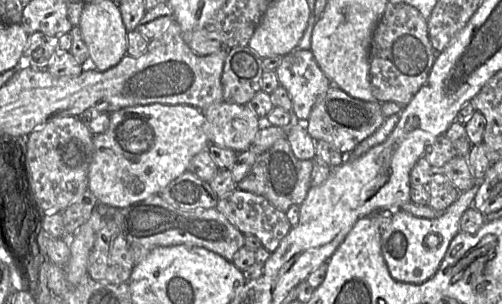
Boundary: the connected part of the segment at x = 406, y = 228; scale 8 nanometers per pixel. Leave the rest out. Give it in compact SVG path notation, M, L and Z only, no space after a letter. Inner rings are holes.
M477 185L459 194L458 199L450 205L440 217L426 219L416 217L402 210L393 213L389 227L381 235L381 251L392 278L398 282L422 284L432 278L438 271L449 244L460 232L460 219L474 201ZM428 237L435 238L436 245L429 248L426 244Z

